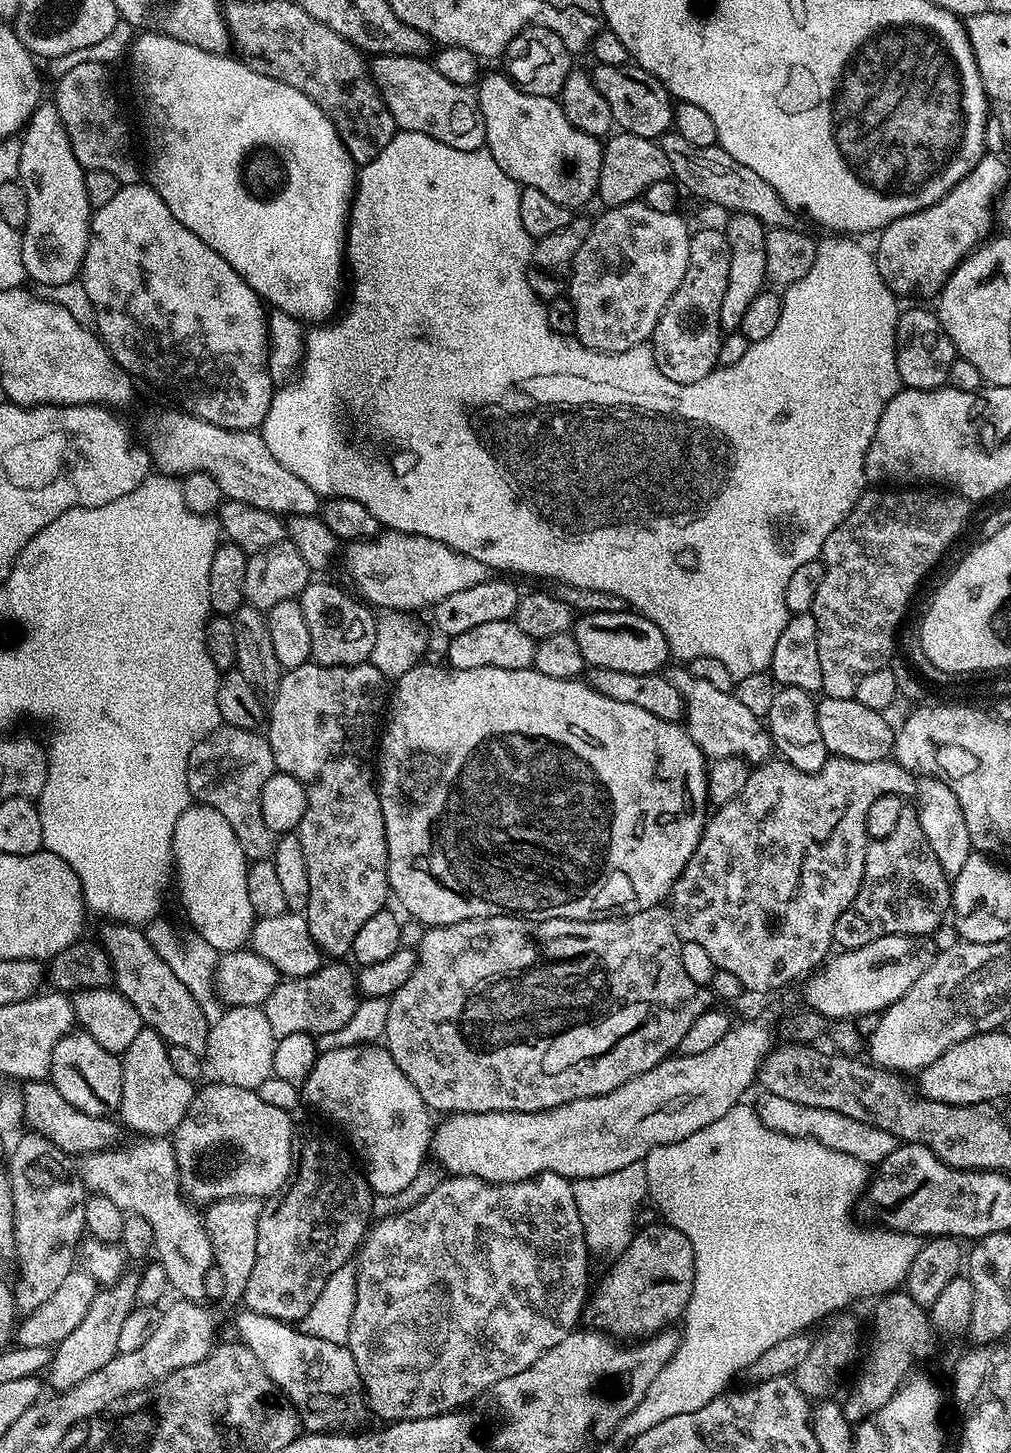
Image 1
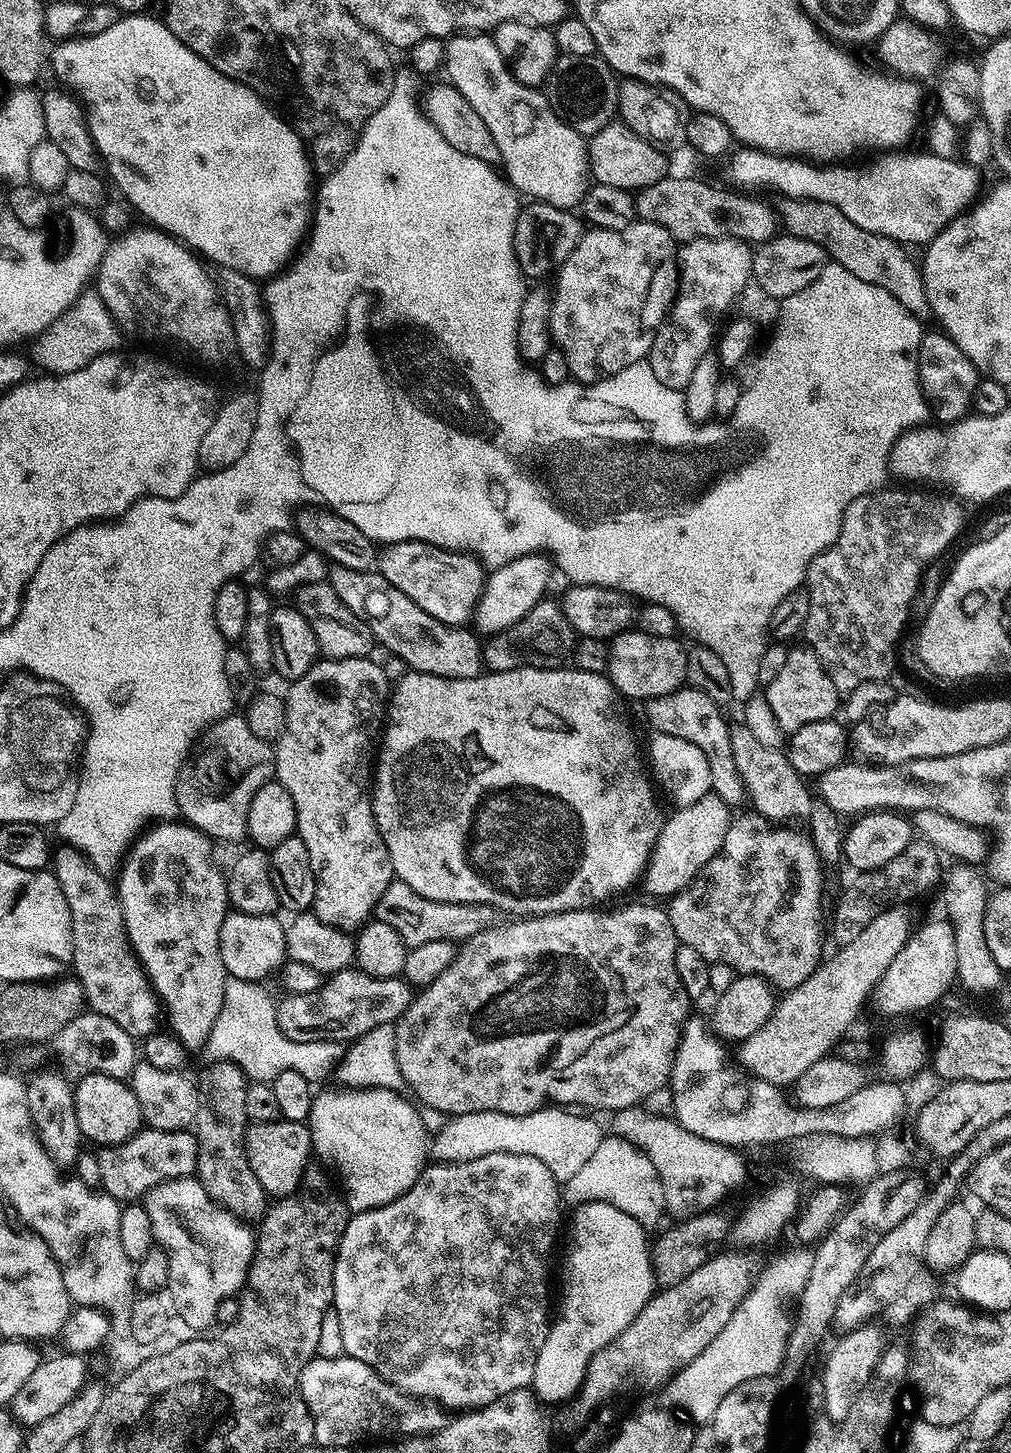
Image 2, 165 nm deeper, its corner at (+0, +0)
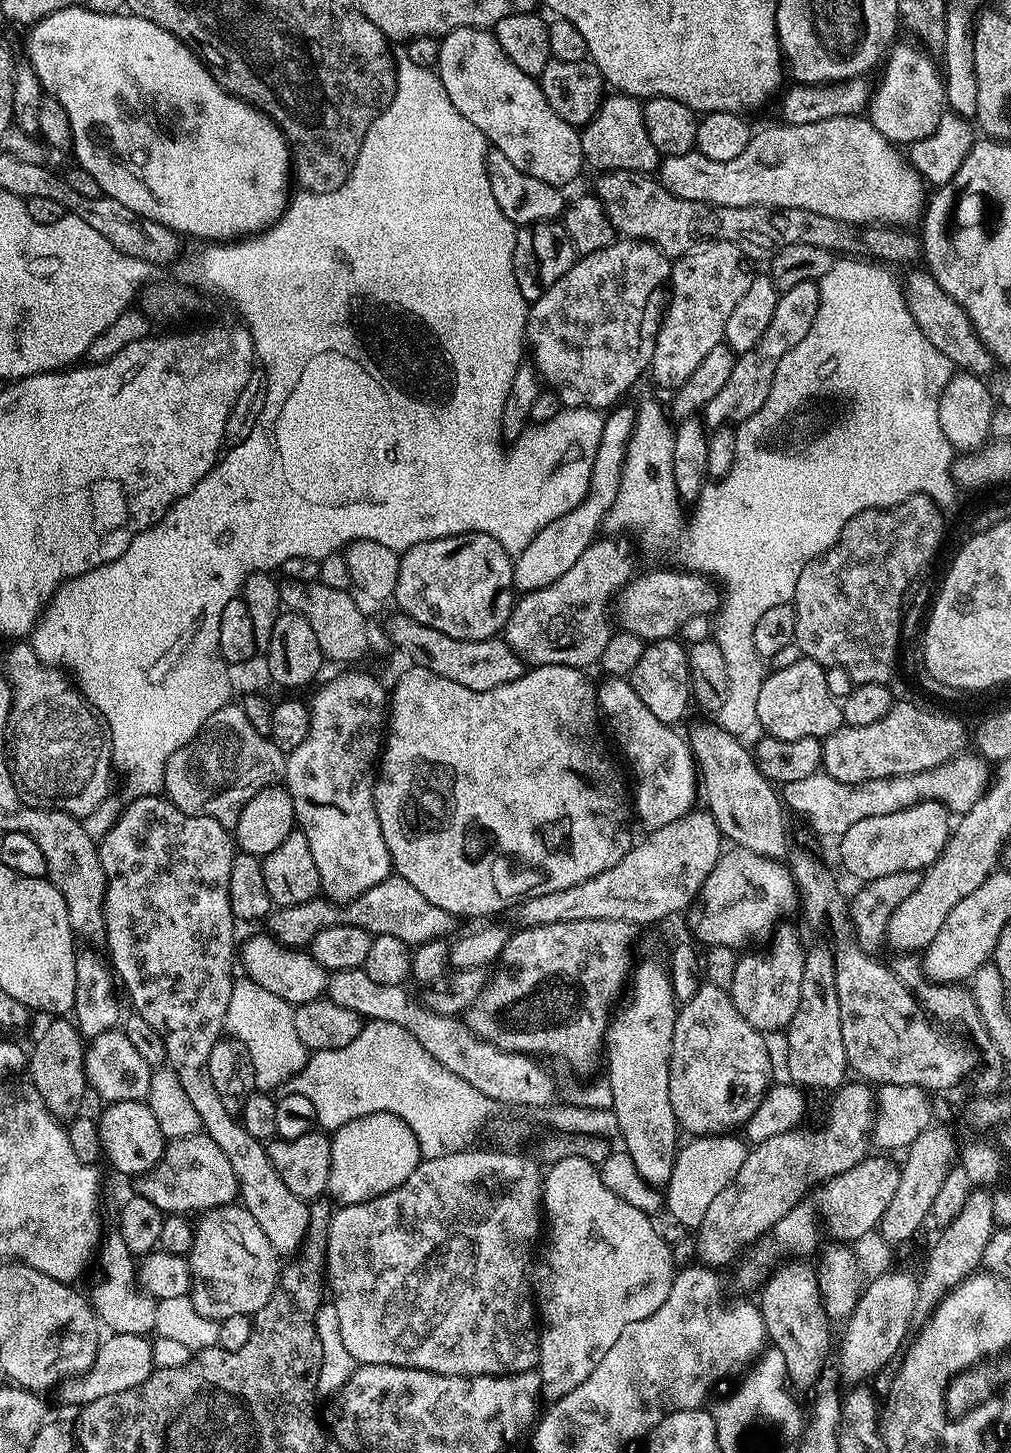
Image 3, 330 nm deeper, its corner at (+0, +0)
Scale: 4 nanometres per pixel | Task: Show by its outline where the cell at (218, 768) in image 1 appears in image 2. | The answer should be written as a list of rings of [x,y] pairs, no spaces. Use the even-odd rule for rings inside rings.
[[[229,714],[221,720],[215,720],[204,729],[194,745],[194,755],[184,761],[176,774],[176,806],[179,815],[213,841],[229,840],[232,844],[238,843],[240,839],[243,841],[248,835],[250,802],[254,802],[254,794],[258,794],[258,790],[262,790],[262,786],[273,779],[275,770],[273,745],[257,738],[244,721],[243,715]]]

